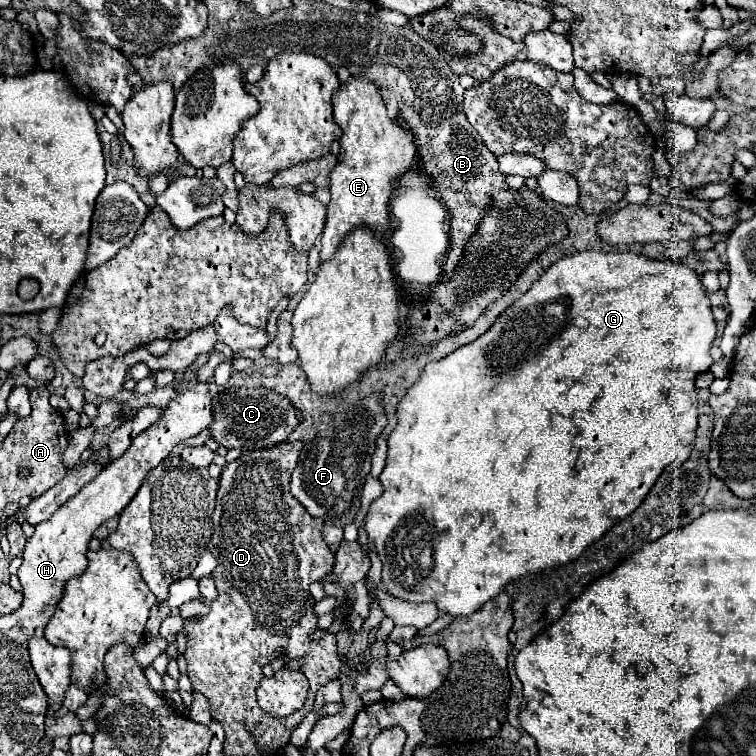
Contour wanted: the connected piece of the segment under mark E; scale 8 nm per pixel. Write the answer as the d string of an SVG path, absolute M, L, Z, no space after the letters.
M352 76L332 96L334 120L342 128L338 164L330 172L332 200L326 206L326 226L322 232L320 260L330 258L340 240L358 226L368 226L374 232L388 230L388 202L396 186L396 178L412 168L416 144L410 130L388 118L378 86L362 76Z

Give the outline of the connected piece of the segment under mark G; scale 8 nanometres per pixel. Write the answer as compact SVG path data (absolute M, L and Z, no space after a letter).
M578 252L578 254L566 256L566 258L558 260L558 262L554 262L534 282L534 286L520 300L516 300L512 306L508 306L504 310L504 314L500 314L496 318L496 322L492 324L492 328L486 334L482 334L474 342L454 350L452 354L448 354L446 358L442 358L438 362L428 362L426 368L422 370L420 378L408 388L406 396L398 404L398 424L388 436L388 460L386 460L386 466L384 466L380 478L378 478L382 488L384 488L384 492L382 492L380 498L376 498L370 504L368 514L366 514L368 538L374 542L374 546L378 550L378 558L382 560L382 584L380 584L380 588L390 592L392 596L396 596L400 600L408 600L408 602L436 602L438 610L444 612L444 614L470 616L480 606L484 606L490 598L496 598L502 592L502 588L506 588L512 580L518 580L524 574L534 574L538 570L554 568L554 566L560 566L560 564L566 564L566 562L572 562L570 568L580 568L582 552L592 542L596 542L606 530L610 530L614 524L618 524L620 520L630 516L642 504L642 500L646 498L646 494L654 486L656 478L662 474L662 470L668 464L682 464L682 462L686 462L690 458L692 444L694 444L694 438L696 438L696 418L698 418L698 412L696 412L698 394L696 394L694 382L696 382L696 376L700 376L700 374L710 370L710 366L712 366L710 348L712 348L712 342L716 338L716 322L714 322L714 316L712 316L710 308L712 306L710 306L710 300L708 300L708 292L702 286L700 276L692 268L682 264L682 262L676 262L676 260L654 260L654 258L638 256L638 254L632 254L632 252Z

